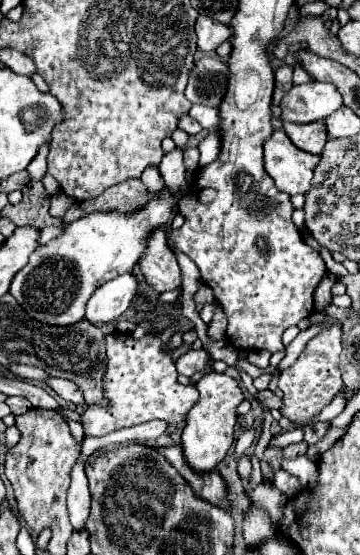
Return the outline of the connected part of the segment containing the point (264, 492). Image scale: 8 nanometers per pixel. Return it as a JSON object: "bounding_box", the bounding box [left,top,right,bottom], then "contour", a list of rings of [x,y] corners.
{"bounding_box":[250,484,288,526],"contour":[[[258,484],[251,491],[250,500],[262,504],[270,512],[270,518],[272,518],[274,526],[278,526],[278,522],[282,518],[280,514],[284,510],[286,502],[288,502],[288,498],[280,490],[276,490],[274,486],[268,486],[268,484]]]}

